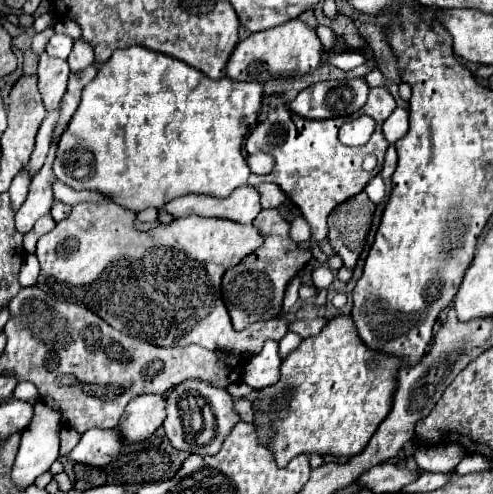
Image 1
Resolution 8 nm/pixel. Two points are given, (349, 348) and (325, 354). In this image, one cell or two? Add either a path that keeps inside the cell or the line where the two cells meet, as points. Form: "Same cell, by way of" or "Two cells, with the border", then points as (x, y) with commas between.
Same cell, by way of (330, 352)

